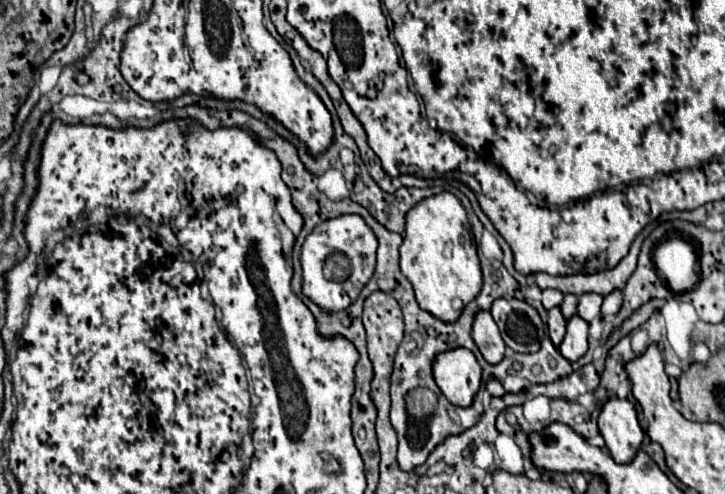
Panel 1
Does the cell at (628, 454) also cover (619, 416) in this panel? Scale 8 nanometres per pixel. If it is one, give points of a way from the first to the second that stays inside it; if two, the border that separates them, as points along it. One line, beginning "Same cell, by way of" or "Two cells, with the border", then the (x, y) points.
Same cell, by way of (623, 435)

